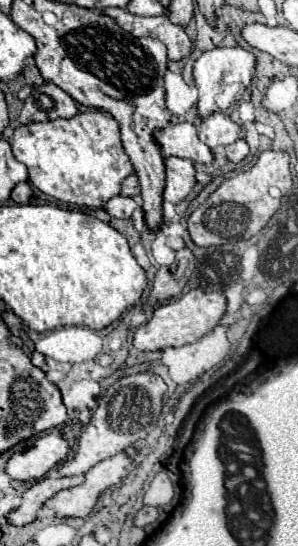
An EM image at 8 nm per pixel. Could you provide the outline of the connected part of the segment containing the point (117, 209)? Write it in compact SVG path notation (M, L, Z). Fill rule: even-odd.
M116 195L112 197L106 207L104 207L112 217L118 217L118 219L128 219L136 209L138 209L138 203L132 199L132 197L124 197L124 195Z

